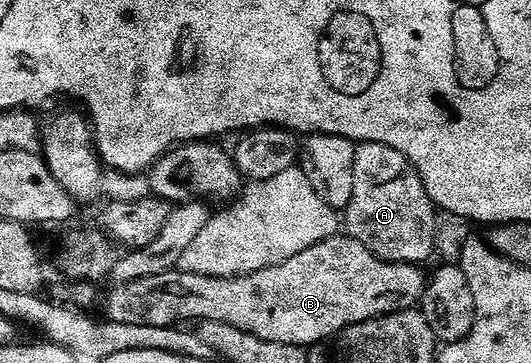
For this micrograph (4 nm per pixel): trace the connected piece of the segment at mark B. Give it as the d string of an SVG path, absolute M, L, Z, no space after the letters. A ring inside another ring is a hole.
M337 235L325 241L319 241L314 247L310 247L306 251L302 251L298 255L294 255L290 259L278 263L274 267L266 267L262 271L251 273L249 277L206 277L183 271L173 271L160 275L152 275L150 278L138 279L128 284L117 284L115 287L112 287L112 290L108 293L108 298L104 301L105 314L103 316L114 323L134 323L134 327L180 327L188 323L184 321L193 321L193 323L213 321L214 323L226 323L230 327L238 327L238 331L246 331L250 335L258 335L258 339L266 339L270 343L278 343L279 345L289 347L295 347L295 345L316 347L324 343L320 341L326 340L327 337L335 338L343 329L348 329L352 325L373 321L391 313L401 313L407 309L417 308L423 302L424 294L427 293L430 284L429 278L426 276L426 273L424 277L422 270L424 269L419 264L405 265L402 262L383 261L378 255L364 247L362 243L356 242L354 238L347 235Z

